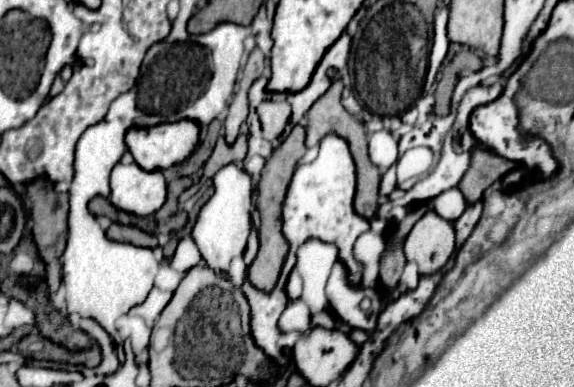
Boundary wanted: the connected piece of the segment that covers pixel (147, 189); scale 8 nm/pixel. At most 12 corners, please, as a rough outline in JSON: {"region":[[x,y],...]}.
{"region":[[118,163],[116,209],[148,217],[166,203],[162,171]]}

